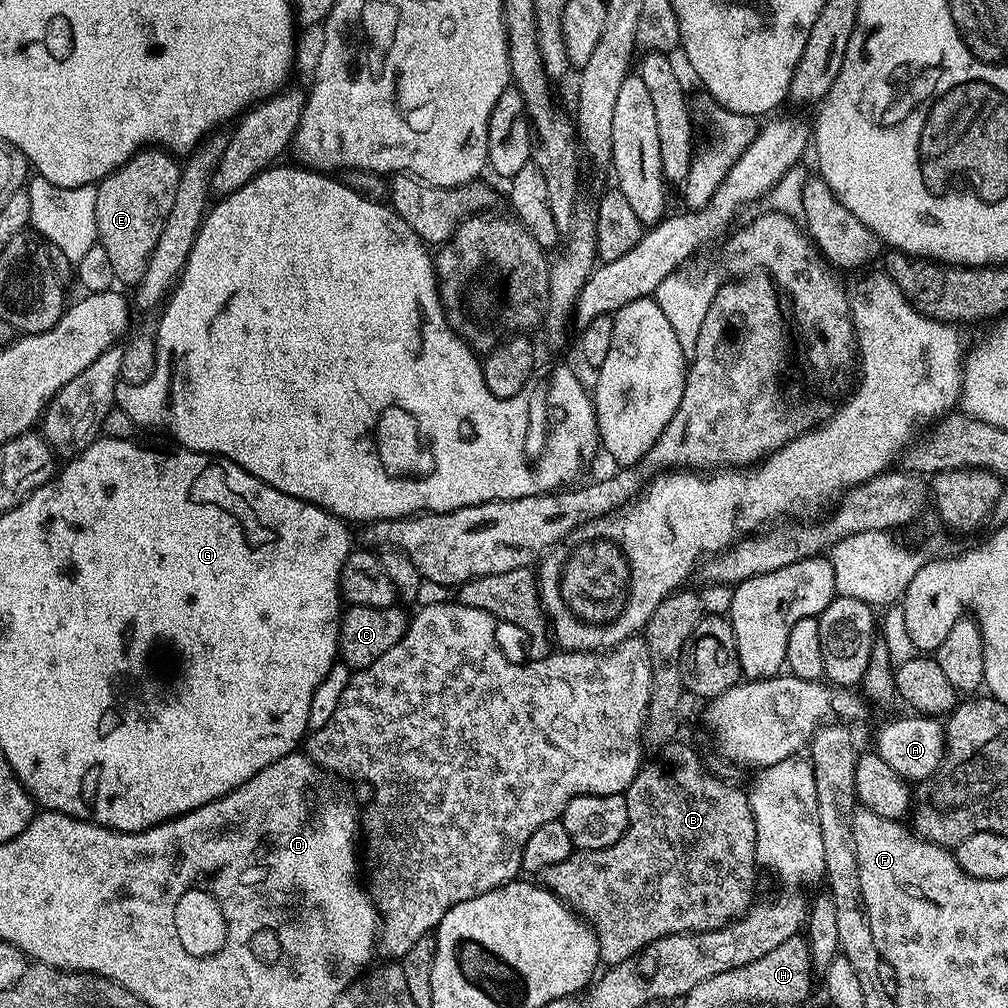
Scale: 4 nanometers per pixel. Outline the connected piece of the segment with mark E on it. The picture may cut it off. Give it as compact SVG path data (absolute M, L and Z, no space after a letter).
M142 150L95 185L98 198L98 206L94 206L96 238L102 250L106 250L110 270L119 283L121 280L131 286L139 285L148 273L180 181L181 165L172 160L175 159L163 151Z

